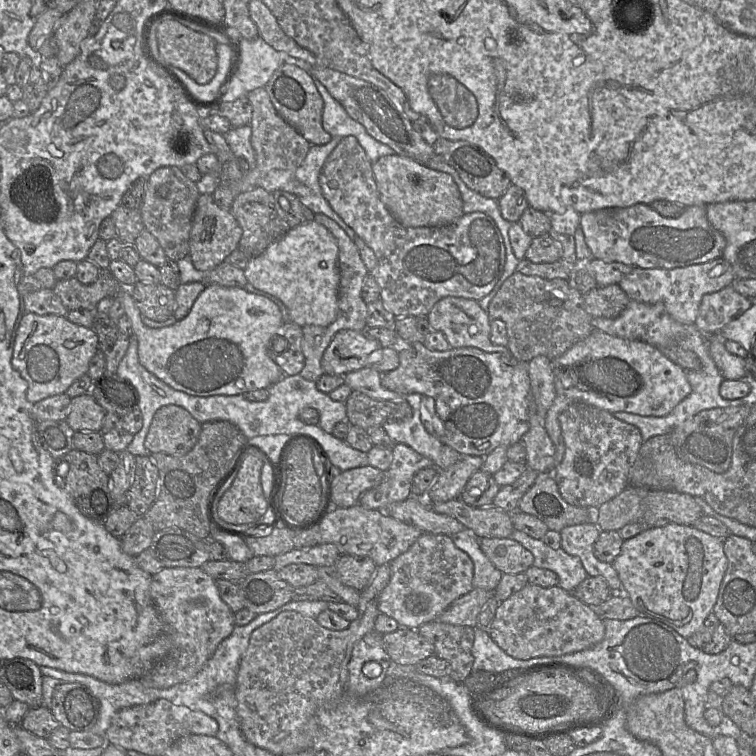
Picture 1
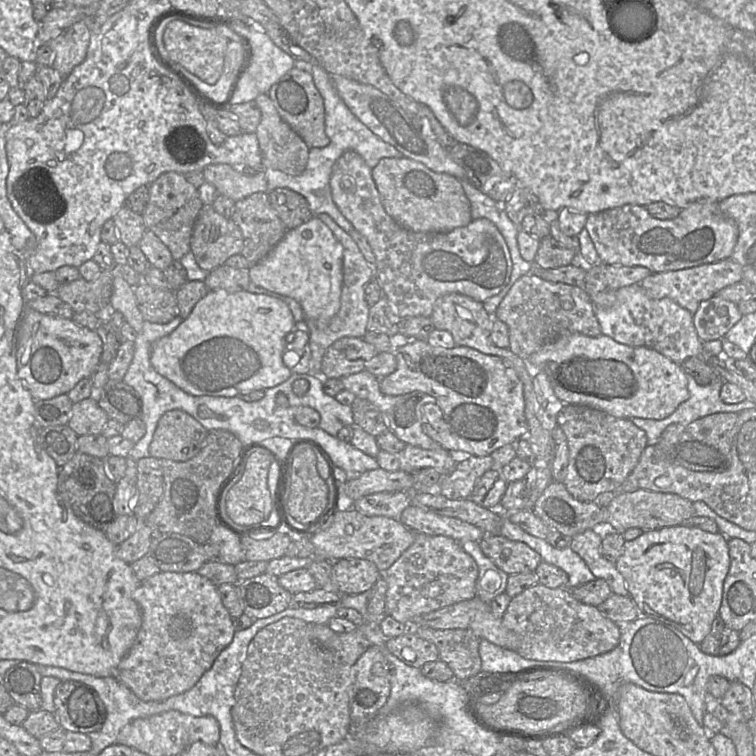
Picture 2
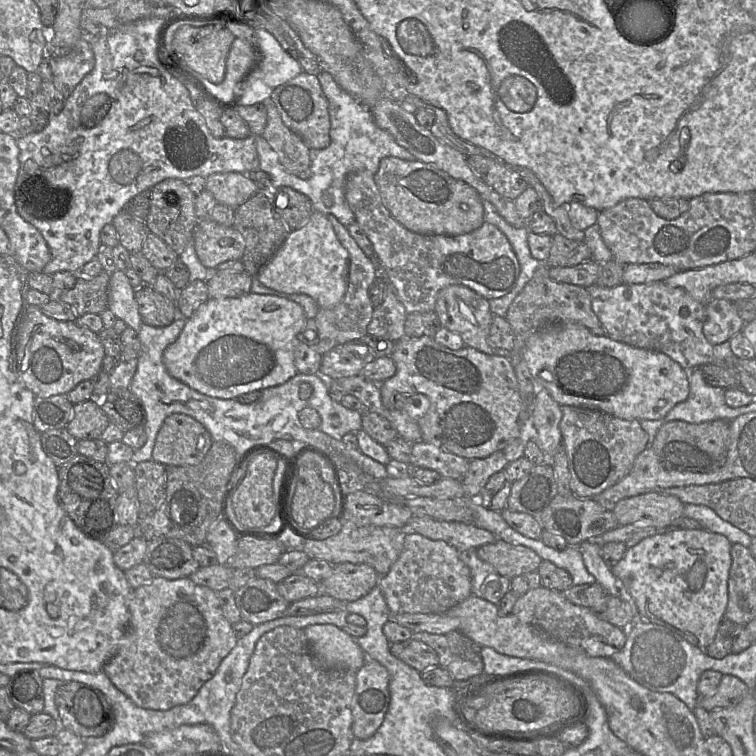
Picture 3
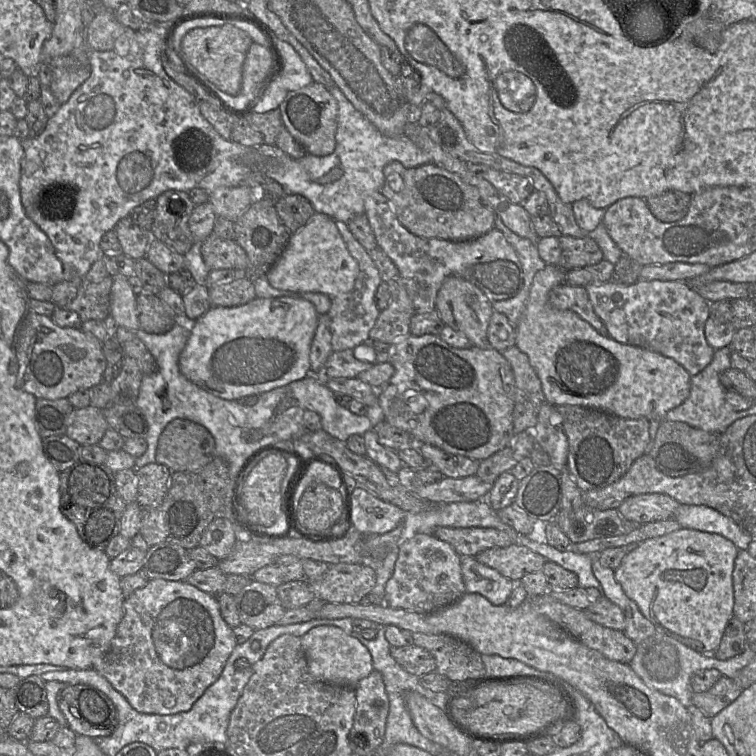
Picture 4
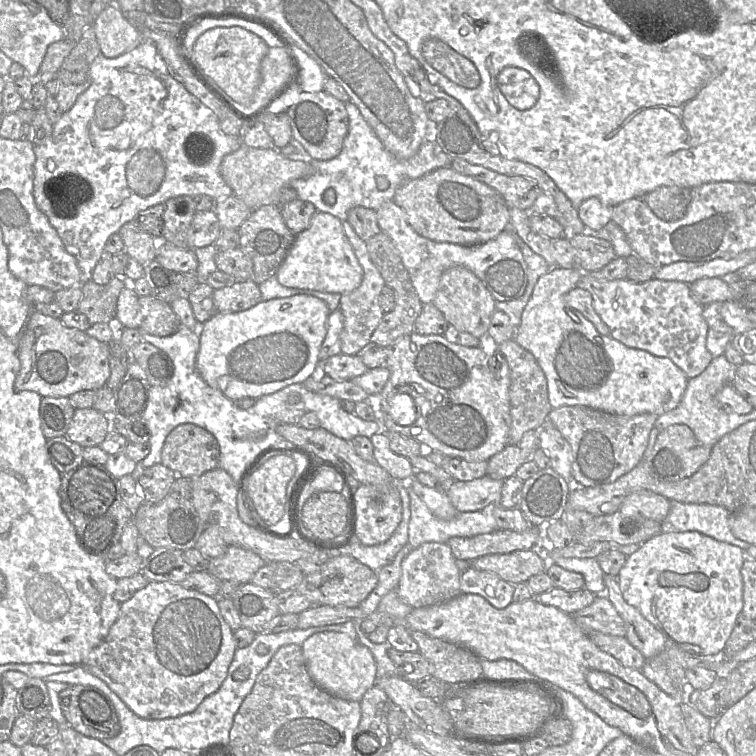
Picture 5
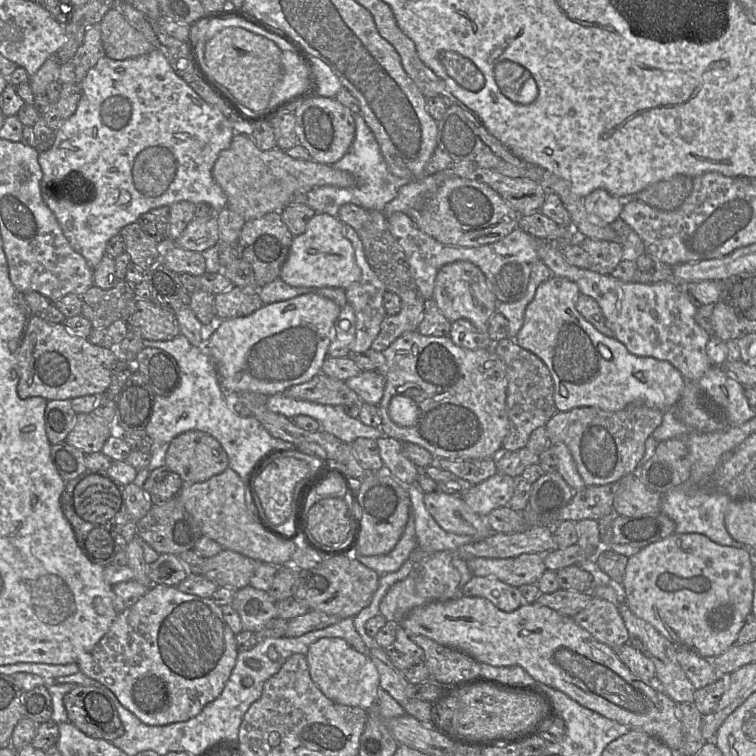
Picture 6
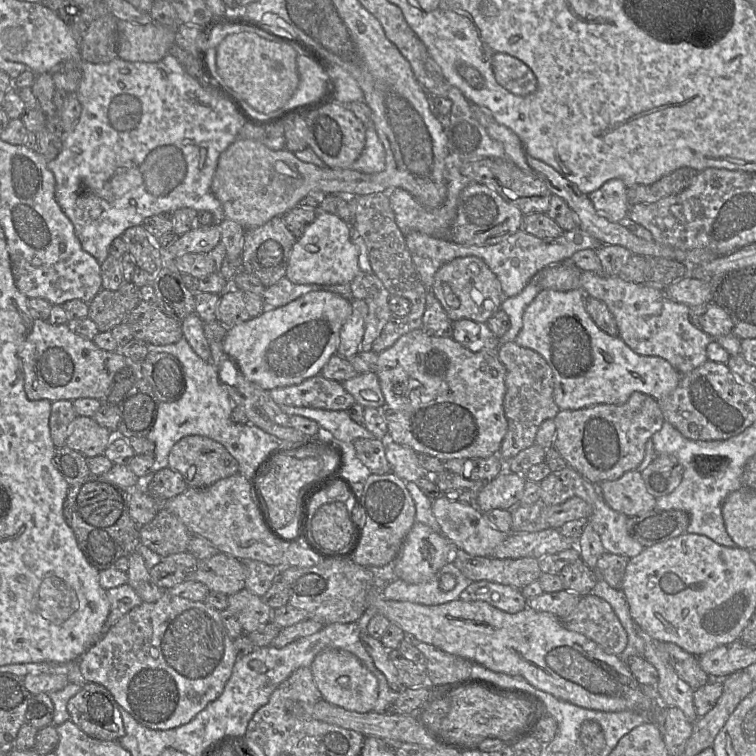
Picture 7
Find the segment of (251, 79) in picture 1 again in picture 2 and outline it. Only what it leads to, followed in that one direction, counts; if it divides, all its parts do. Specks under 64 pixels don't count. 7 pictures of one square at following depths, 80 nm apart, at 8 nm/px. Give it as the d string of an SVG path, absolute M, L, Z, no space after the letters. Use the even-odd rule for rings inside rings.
M247 22L247 24L248 27L240 32L241 35L248 38L253 52L252 62L247 73L255 79L260 93L268 93L274 83L295 67L295 59L276 46L259 23Z

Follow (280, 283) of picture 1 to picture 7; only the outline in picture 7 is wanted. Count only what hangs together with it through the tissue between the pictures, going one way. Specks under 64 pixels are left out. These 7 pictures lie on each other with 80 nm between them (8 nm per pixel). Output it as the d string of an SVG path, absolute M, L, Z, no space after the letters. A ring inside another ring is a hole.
M319 212L293 245L285 277L294 284L350 284L359 272L359 250L352 241L351 229L337 215Z

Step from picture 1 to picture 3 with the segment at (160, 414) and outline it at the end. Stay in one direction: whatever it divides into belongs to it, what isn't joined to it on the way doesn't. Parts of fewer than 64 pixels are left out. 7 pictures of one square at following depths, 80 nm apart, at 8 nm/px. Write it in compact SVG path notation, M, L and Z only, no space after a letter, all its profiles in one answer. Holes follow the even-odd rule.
M174 413L158 431L152 459L164 466L194 466L204 459L212 443L210 433L201 423Z

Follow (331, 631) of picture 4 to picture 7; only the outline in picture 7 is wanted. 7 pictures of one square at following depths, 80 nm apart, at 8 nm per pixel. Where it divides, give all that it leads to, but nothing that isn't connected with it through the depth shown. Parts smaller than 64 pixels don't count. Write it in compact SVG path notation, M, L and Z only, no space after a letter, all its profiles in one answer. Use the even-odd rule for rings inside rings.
M333 648L325 649L315 656L310 670L323 700L350 711L373 711L378 697L378 680L352 653Z

